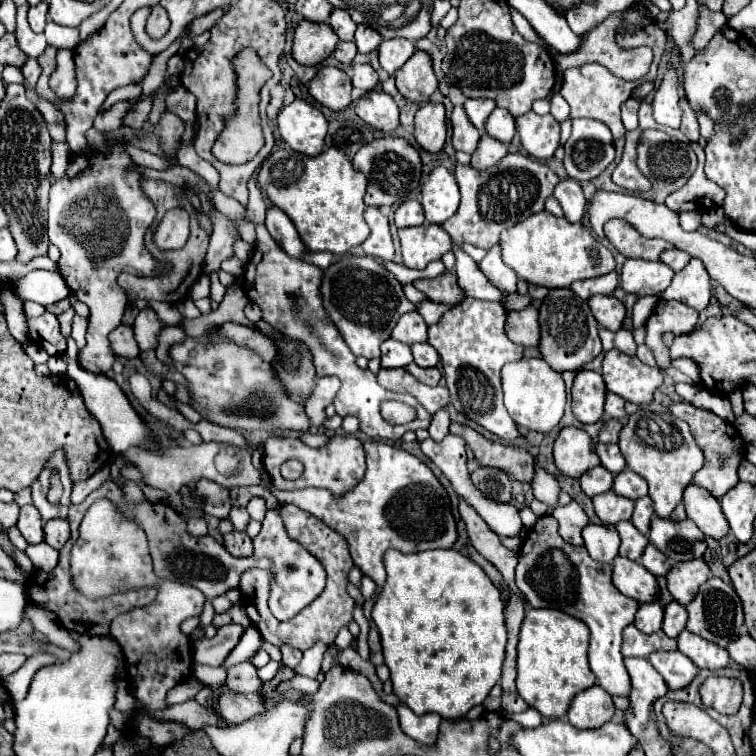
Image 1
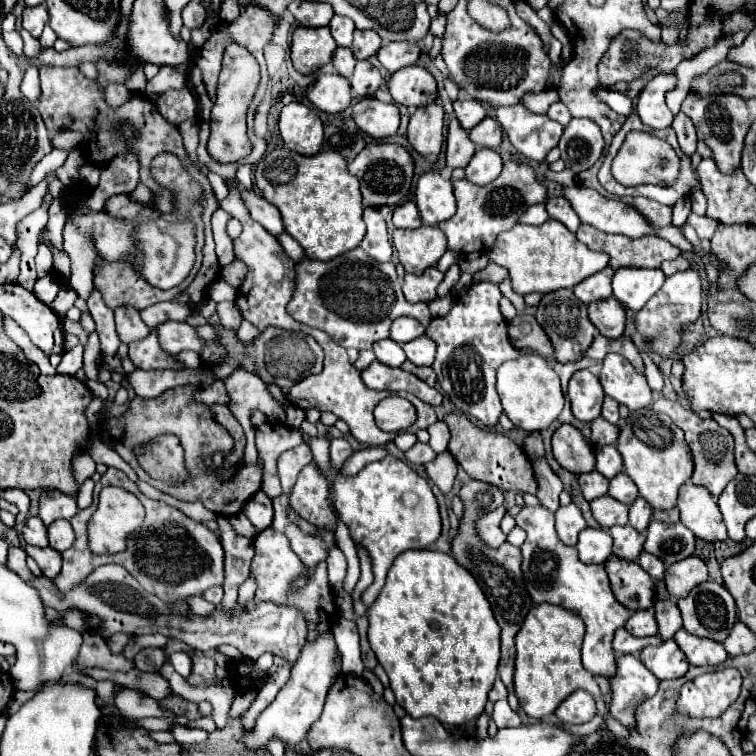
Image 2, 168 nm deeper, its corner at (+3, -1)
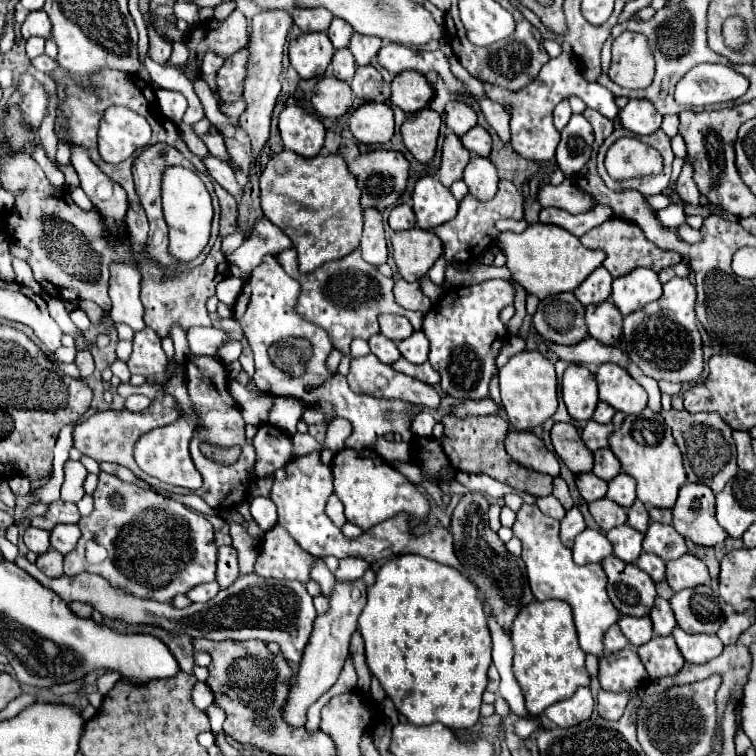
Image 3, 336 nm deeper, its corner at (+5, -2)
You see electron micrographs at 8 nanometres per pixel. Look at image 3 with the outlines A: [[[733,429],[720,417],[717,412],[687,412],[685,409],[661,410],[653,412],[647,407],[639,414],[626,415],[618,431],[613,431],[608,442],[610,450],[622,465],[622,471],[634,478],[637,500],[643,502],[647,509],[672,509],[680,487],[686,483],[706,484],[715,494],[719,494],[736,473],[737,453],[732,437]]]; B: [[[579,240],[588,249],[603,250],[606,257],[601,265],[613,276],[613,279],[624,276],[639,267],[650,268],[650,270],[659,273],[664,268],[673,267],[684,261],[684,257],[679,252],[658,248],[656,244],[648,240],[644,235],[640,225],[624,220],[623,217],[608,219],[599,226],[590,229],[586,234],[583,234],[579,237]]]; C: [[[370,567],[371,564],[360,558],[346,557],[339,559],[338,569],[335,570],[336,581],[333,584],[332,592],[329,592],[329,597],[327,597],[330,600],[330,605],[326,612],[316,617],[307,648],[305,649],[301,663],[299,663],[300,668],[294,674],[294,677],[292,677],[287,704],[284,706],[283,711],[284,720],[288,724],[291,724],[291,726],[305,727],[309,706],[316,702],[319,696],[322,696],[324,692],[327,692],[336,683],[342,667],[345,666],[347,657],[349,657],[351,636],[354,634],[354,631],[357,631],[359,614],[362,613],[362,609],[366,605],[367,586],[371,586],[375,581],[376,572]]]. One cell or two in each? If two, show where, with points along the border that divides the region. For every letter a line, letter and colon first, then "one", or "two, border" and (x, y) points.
A: two, border (660, 413), (664, 422), (670, 428), (673, 440), (679, 450), (687, 480)
B: one
C: two, border (369, 568), (362, 575), (351, 580), (336, 579)

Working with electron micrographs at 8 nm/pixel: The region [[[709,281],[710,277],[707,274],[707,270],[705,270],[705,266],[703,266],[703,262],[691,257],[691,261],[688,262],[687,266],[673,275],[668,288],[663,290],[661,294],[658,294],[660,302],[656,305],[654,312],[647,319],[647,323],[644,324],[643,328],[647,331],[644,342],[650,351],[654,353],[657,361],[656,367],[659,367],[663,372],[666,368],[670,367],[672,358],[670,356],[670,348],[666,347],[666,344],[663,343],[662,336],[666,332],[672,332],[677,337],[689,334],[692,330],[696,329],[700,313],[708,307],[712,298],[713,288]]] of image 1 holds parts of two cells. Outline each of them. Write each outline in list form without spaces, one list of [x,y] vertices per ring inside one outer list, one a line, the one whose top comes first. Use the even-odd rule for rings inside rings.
[[[691,257],[683,270],[673,275],[668,288],[658,294],[659,301],[679,301],[702,313],[712,298],[710,277],[703,262]]]
[[[679,301],[658,302],[643,327],[647,331],[644,342],[654,353],[657,361],[656,367],[664,372],[666,368],[670,367],[672,360],[670,348],[663,343],[662,336],[666,332],[672,332],[675,337],[691,333],[696,329],[699,315],[699,311]]]

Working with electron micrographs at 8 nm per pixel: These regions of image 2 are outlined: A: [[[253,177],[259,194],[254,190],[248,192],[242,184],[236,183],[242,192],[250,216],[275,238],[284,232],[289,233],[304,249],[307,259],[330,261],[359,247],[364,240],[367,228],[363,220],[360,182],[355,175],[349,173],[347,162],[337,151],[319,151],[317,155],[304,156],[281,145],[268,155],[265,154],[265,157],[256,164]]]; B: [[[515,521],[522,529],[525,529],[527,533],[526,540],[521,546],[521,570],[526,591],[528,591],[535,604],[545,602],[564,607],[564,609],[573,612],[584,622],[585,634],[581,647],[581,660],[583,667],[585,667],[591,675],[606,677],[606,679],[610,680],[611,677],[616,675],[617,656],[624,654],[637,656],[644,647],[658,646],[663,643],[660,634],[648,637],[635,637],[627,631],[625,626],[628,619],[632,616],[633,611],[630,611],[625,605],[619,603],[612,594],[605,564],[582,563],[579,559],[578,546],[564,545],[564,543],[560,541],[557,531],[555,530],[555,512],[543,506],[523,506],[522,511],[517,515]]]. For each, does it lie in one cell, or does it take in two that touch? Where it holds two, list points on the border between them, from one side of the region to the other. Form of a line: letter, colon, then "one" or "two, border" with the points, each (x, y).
A: two, border (259, 194), (268, 200), (280, 213), (285, 231)
B: two, border (624, 628), (618, 628), (613, 634), (612, 647), (616, 656)

